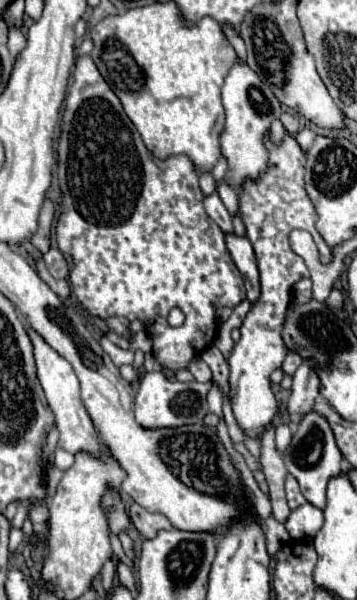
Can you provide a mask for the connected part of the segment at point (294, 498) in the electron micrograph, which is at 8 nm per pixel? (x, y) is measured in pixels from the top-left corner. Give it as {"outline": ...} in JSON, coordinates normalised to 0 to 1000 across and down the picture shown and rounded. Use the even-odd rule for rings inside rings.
{"outline":[[[804,792],[804,798],[798,798],[798,818],[804,818],[804,835],[810,835],[815,848],[826,848],[832,842],[854,838],[854,828],[849,828],[849,822],[838,815],[838,805],[832,805],[832,798],[821,792]]]}

